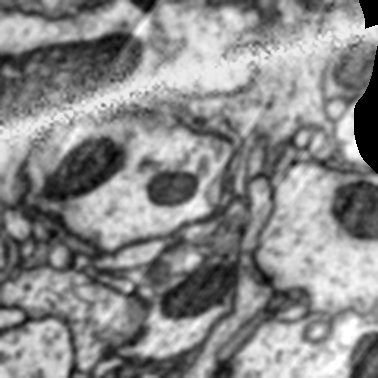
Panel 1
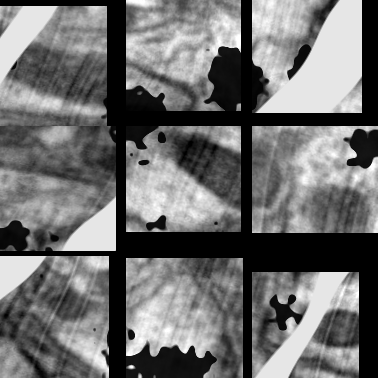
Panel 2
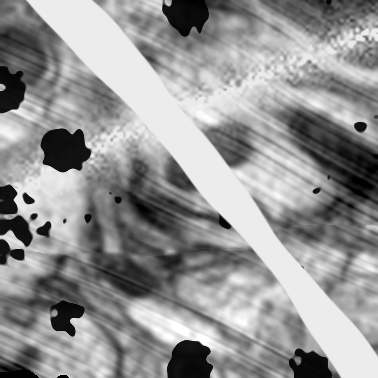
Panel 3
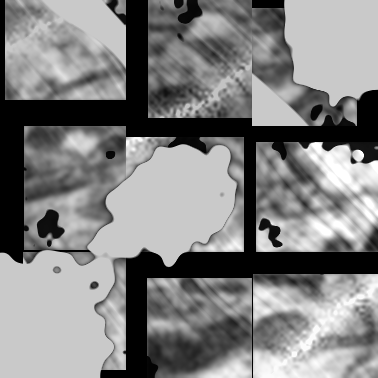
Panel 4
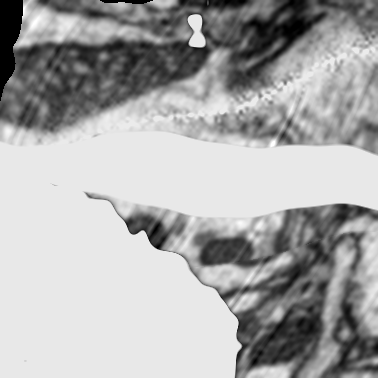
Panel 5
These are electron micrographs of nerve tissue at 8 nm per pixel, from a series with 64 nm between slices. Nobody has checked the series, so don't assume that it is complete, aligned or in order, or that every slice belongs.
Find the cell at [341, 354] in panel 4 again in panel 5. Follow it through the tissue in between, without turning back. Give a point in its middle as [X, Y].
[240, 302]

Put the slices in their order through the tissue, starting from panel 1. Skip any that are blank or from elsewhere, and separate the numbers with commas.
1, 5, 3, 2, 4

